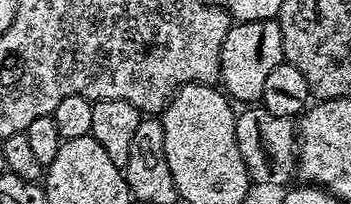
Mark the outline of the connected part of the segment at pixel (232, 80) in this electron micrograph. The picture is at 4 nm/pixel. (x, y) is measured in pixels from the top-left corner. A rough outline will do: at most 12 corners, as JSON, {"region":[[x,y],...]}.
{"region":[[277,20],[231,25],[220,86],[235,103],[261,99],[284,61]]}

